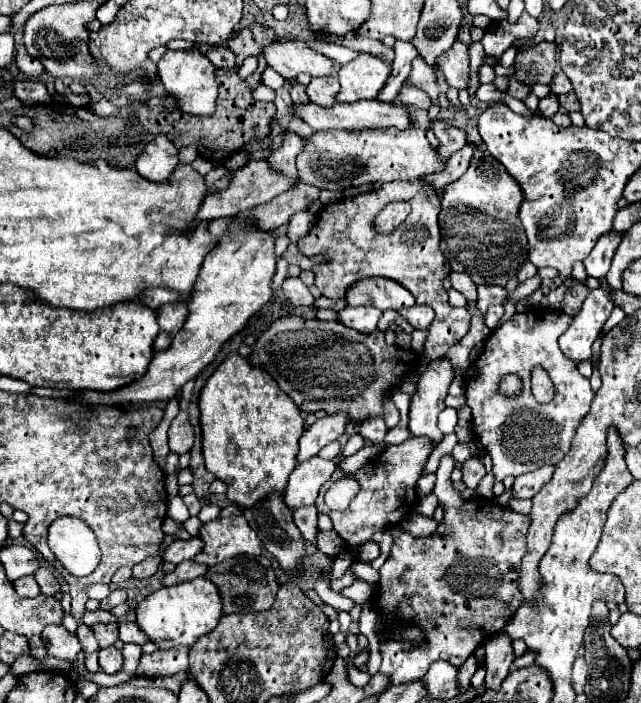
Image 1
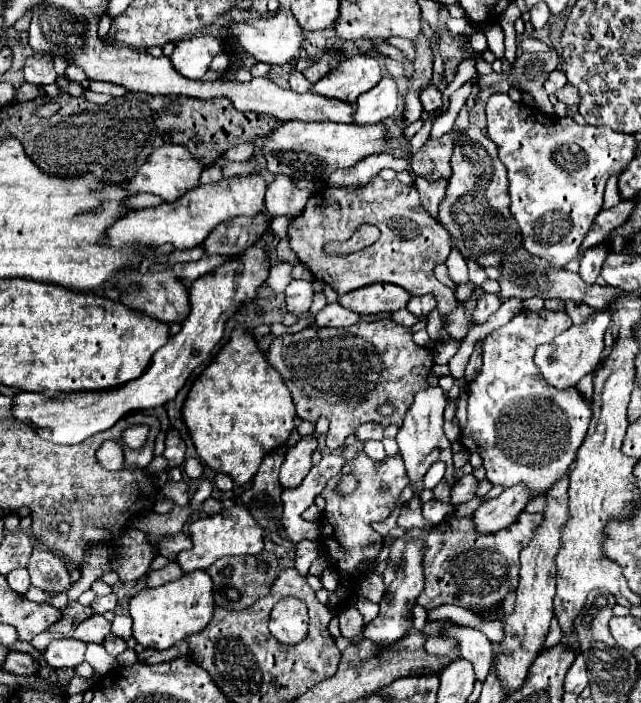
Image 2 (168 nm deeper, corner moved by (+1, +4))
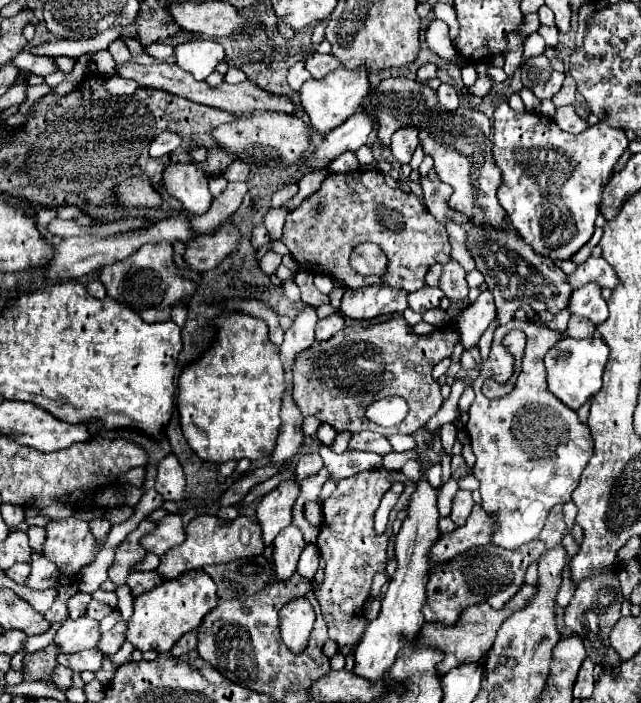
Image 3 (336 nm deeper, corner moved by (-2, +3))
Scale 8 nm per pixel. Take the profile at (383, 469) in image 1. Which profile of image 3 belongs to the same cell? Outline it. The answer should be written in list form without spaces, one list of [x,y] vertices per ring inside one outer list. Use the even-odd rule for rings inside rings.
[[[384,468],[380,470],[368,470],[360,472],[352,478],[342,479],[337,483],[336,492],[324,502],[322,512],[324,512],[324,524],[320,528],[318,536],[318,548],[324,556],[324,582],[316,584],[312,582],[312,590],[316,600],[320,602],[324,620],[328,622],[330,638],[338,642],[340,652],[348,656],[352,648],[360,642],[364,630],[366,630],[366,616],[362,612],[364,602],[368,600],[370,584],[374,574],[386,572],[386,548],[388,540],[392,536],[392,524],[396,520],[396,514],[400,510],[408,508],[410,502],[410,492],[414,492],[414,482],[408,480],[402,472],[388,472]],[[402,482],[404,492],[400,494],[398,504],[392,510],[392,520],[388,524],[388,530],[378,536],[374,532],[374,512],[378,510],[378,504],[386,490],[394,484]]]

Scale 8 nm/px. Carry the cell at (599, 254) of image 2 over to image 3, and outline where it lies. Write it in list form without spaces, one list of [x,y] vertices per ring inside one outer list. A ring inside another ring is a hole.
[[[586,284],[584,288],[572,292],[568,310],[570,314],[584,316],[594,324],[602,324],[608,316],[608,306],[606,300],[602,298],[602,288],[596,284]]]

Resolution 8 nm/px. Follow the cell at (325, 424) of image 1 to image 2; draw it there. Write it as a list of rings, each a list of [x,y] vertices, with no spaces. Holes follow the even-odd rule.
[[[311,433],[311,435],[303,435],[297,445],[287,449],[287,455],[279,473],[279,483],[283,487],[297,487],[303,481],[303,477],[313,465],[311,453],[317,449],[317,445],[319,445],[319,435]]]

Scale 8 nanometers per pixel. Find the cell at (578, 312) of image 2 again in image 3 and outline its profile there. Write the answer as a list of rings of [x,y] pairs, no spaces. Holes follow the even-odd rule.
[[[572,316],[570,322],[568,322],[568,330],[566,334],[570,338],[590,338],[596,334],[596,326],[586,320],[586,318],[580,318],[580,316]]]

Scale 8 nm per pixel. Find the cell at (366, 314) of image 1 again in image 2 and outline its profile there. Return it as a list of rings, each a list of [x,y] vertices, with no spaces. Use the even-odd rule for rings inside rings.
[[[331,303],[317,313],[315,321],[319,327],[351,327],[361,321],[361,315],[341,307],[339,303]]]

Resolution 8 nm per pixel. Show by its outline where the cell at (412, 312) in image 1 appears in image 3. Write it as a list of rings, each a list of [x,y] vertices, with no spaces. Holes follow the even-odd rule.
[[[426,286],[426,288],[420,288],[418,292],[408,294],[408,306],[410,306],[414,312],[424,314],[426,310],[438,308],[442,298],[444,298],[444,294],[440,292],[438,286]]]

